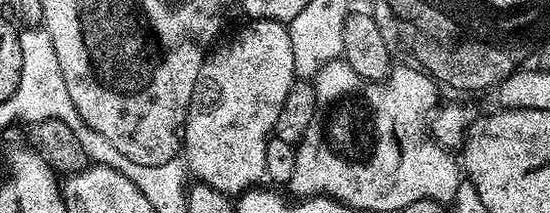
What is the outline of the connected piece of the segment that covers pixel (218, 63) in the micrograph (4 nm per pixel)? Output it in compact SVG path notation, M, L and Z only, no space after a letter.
M255 19L246 24L222 47L214 46L208 52L195 81L189 118L183 128L183 159L188 174L196 182L211 185L211 189L219 189L230 197L240 196L242 191L258 186L266 178L267 141L274 134L279 109L283 109L283 101L287 101L287 93L295 81L295 57L291 53L288 26L274 19Z

